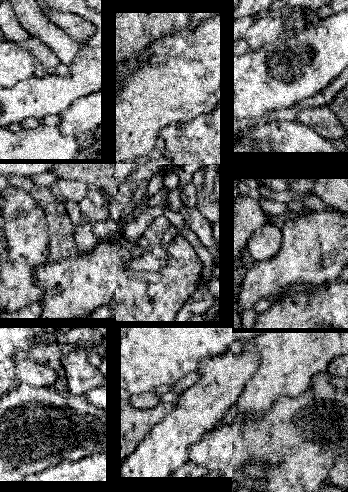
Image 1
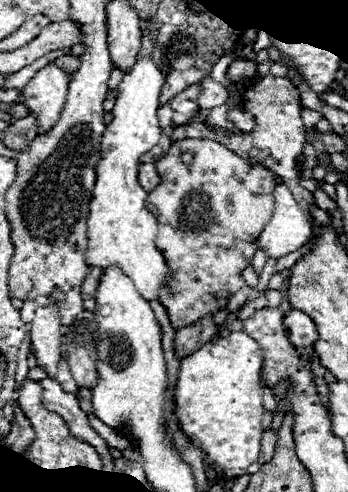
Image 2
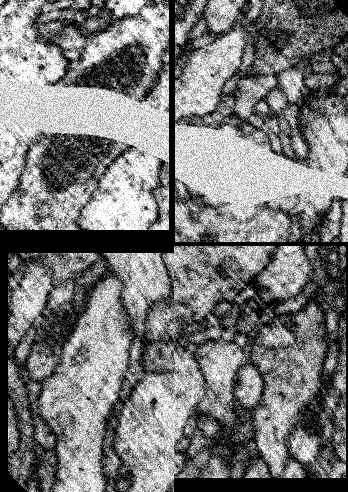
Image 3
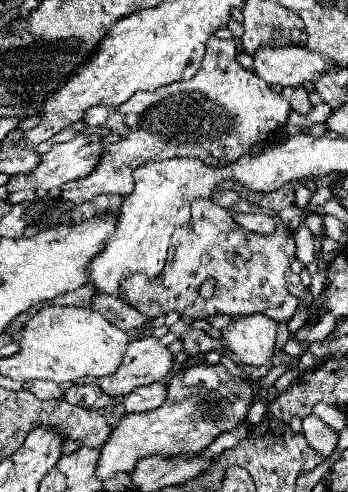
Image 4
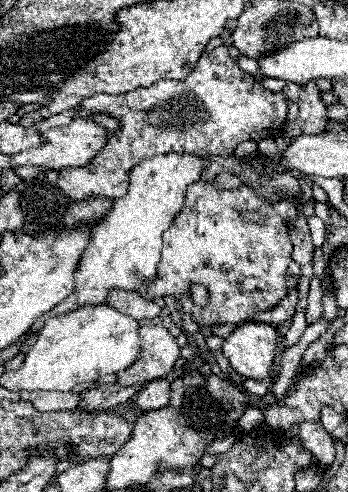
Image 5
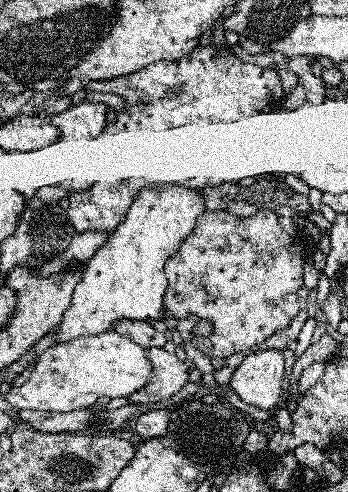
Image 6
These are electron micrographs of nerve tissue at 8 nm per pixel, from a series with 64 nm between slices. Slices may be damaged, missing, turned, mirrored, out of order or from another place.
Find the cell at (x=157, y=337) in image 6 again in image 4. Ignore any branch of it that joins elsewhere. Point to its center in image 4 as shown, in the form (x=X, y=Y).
(x=117, y=312)

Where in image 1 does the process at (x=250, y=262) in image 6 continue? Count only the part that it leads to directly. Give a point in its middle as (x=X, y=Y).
(x=334, y=436)

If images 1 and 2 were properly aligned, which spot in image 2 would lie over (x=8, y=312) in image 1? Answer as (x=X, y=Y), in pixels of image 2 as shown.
(x=270, y=215)

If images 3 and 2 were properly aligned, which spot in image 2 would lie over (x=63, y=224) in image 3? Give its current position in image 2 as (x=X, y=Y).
(x=71, y=265)

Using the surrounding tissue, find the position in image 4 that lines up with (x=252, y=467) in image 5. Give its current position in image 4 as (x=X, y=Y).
(x=259, y=464)

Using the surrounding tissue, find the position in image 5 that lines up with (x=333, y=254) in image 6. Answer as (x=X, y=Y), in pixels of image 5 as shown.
(x=327, y=238)

